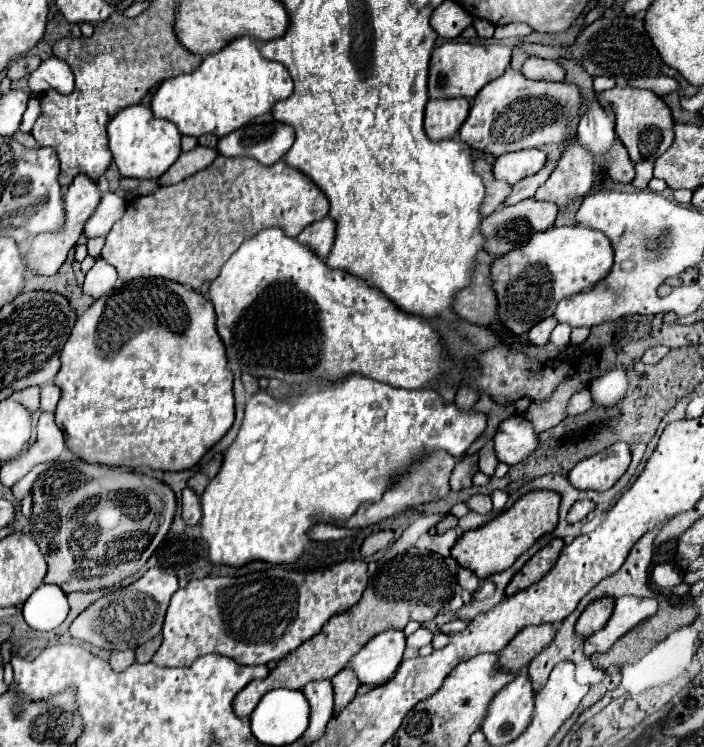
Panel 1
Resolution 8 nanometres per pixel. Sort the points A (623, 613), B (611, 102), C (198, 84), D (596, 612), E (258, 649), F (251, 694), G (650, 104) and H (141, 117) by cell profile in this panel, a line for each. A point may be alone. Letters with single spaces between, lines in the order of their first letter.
A
B G
C
D
E
F
H

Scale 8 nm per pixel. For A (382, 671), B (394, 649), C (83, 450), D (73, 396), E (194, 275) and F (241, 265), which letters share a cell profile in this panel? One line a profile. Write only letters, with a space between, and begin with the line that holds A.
A B
C D
E
F

